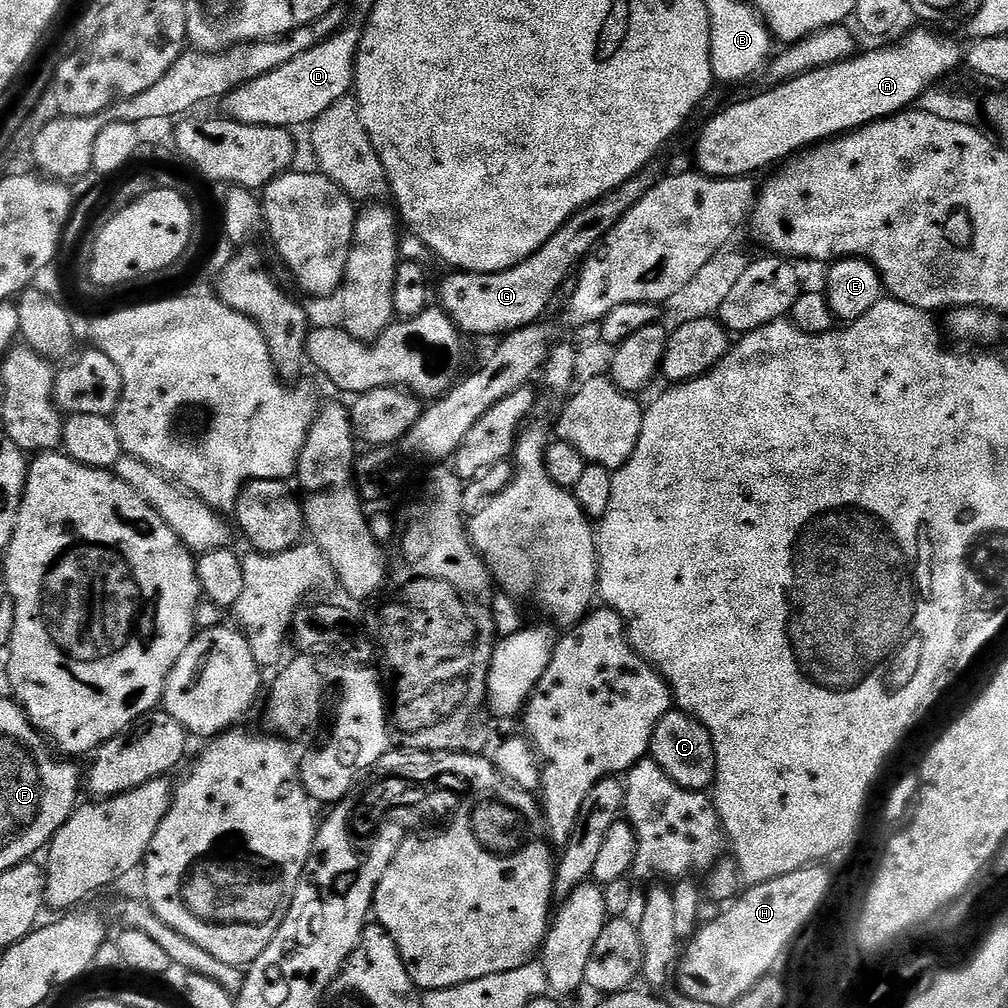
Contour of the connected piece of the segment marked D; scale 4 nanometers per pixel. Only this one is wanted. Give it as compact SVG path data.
M345 26L286 65L238 85L223 97L223 115L240 124L267 128L296 130L299 124L311 125L323 112L330 110L334 102L353 91L361 35L359 27Z

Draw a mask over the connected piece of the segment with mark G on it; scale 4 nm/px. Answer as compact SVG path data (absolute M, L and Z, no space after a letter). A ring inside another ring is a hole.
M649 166L638 175L631 176L622 186L575 212L538 251L518 262L518 266L501 272L453 271L453 276L446 277L441 284L439 281L439 307L448 313L463 333L470 332L474 336L500 338L525 328L527 324L537 323L543 317L540 315L551 306L552 299L559 294L560 287L567 282L576 259L578 264L581 258L587 257L661 179L662 172L656 166Z

